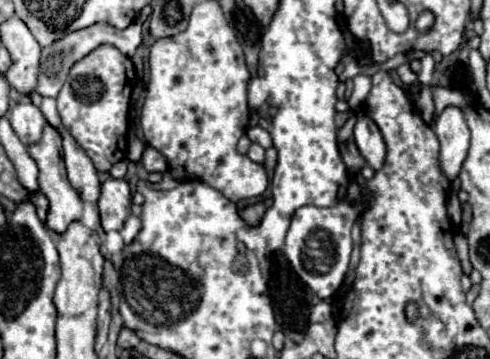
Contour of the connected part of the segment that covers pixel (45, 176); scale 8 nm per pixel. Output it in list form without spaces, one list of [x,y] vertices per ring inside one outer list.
[[[47,123],[45,129],[43,129],[41,139],[29,147],[29,155],[35,159],[35,163],[39,167],[39,191],[49,199],[47,227],[51,231],[55,231],[55,233],[63,233],[71,221],[75,221],[75,219],[81,217],[83,201],[75,193],[75,189],[71,189],[69,179],[67,179],[65,159],[63,159],[63,137],[61,137],[61,133]]]

